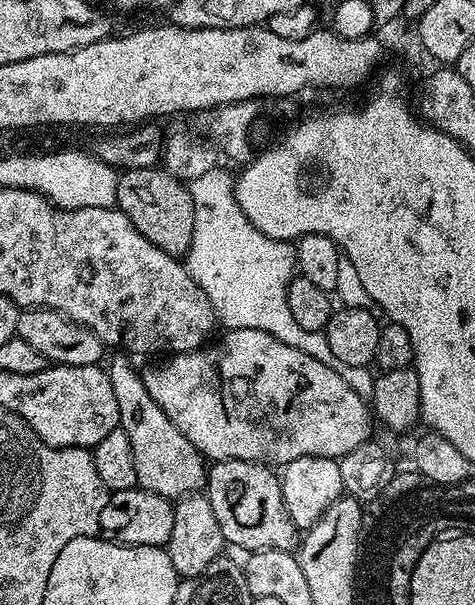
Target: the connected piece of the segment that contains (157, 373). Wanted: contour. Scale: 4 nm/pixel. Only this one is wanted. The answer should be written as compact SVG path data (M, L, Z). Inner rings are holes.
M244 326L224 331L222 334L224 336L219 341L216 339L208 348L202 347L193 352L172 355L170 358L164 359L167 360L164 364L155 364L152 368L147 369L144 367L141 372L149 398L153 398L153 402L157 402L157 406L161 406L161 410L165 410L169 422L173 422L173 426L177 426L177 430L181 430L181 434L185 434L185 438L189 438L189 442L193 442L193 446L197 446L197 450L203 453L208 461L251 460L254 464L282 466L302 456L338 458L349 454L349 450L368 443L372 439L373 412L368 401L357 395L345 382L345 378L341 378L341 374L337 374L334 368L317 362L317 358L307 356L293 346L285 346L285 342L273 338L273 334L265 334L265 330L253 330L249 326Z

